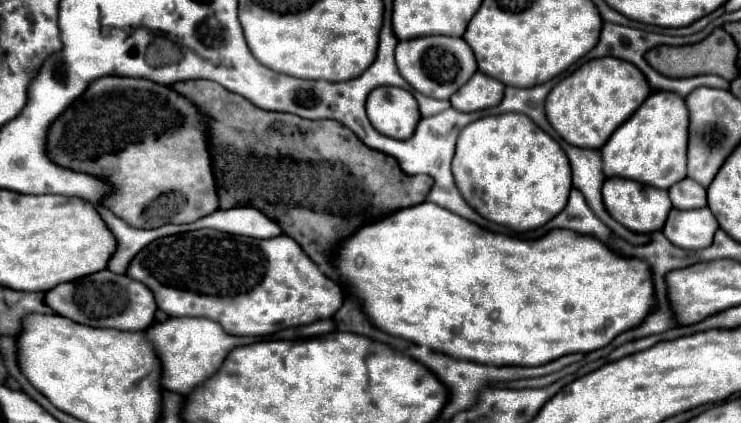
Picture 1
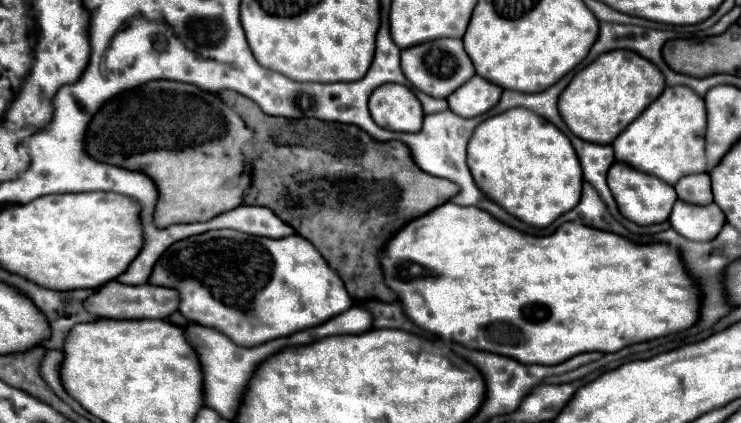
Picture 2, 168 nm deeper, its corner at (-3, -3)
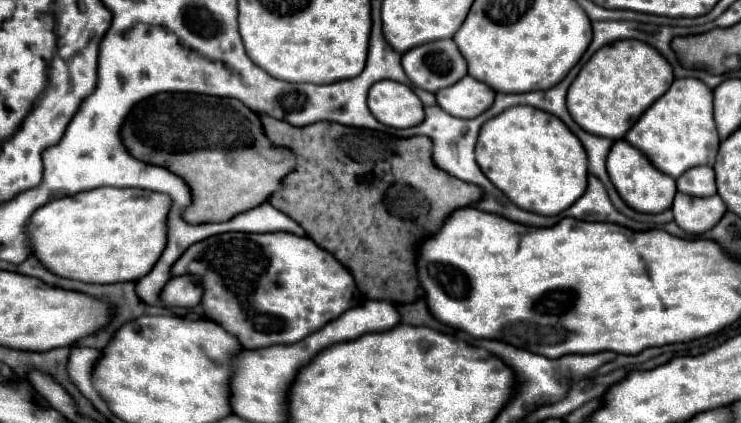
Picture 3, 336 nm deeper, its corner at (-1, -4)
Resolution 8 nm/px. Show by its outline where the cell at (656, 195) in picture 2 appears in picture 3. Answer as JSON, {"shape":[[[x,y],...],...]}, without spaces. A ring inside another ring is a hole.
{"shape":[[[624,139],[616,141],[610,149],[608,175],[618,195],[634,211],[662,213],[672,207],[674,195],[676,195],[676,183],[672,181],[672,177],[664,177],[664,173],[656,173],[656,169],[652,169],[652,165],[648,165],[648,161],[644,161],[644,157],[640,157],[640,153],[636,153],[636,149],[632,149],[632,145],[628,145]]]}

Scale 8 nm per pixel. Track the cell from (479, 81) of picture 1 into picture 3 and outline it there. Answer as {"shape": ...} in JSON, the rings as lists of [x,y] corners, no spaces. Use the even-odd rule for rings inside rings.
{"shape":[[[470,75],[462,77],[456,85],[448,89],[440,89],[440,93],[436,93],[438,105],[446,113],[460,119],[478,117],[492,105],[494,97],[496,93],[488,85],[484,85],[482,81],[476,81]]]}

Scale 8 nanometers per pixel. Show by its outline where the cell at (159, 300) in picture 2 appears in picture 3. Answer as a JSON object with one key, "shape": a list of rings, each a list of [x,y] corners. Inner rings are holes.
{"shape":[[[174,277],[160,291],[160,301],[166,307],[196,307],[200,303],[200,285],[194,277]]]}

